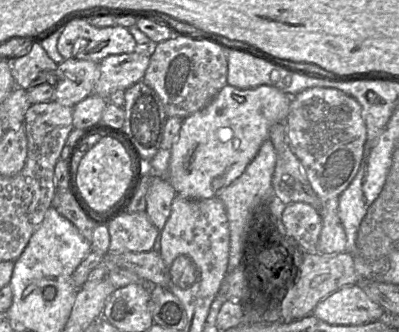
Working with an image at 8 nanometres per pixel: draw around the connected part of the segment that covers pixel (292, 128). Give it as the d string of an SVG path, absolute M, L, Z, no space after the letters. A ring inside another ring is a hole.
M308 88L291 97L287 116L291 149L321 202L322 228L317 250L321 254L343 253L346 250L346 234L337 213L338 199L355 177L362 160L366 141L362 109L353 97L335 88Z

